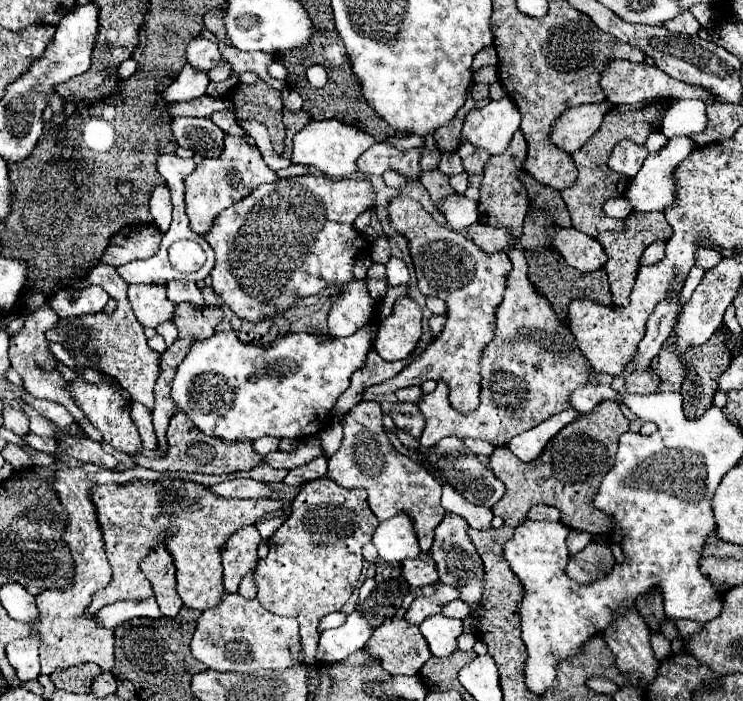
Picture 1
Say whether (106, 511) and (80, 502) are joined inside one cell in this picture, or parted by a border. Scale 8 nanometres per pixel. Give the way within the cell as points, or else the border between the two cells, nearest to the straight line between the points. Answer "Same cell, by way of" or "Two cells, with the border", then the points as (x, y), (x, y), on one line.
Two cells, with the border (98, 591), (103, 590), (110, 584), (113, 570), (104, 550), (104, 539), (98, 524), (90, 488), (95, 485), (109, 483), (125, 484), (132, 481)

